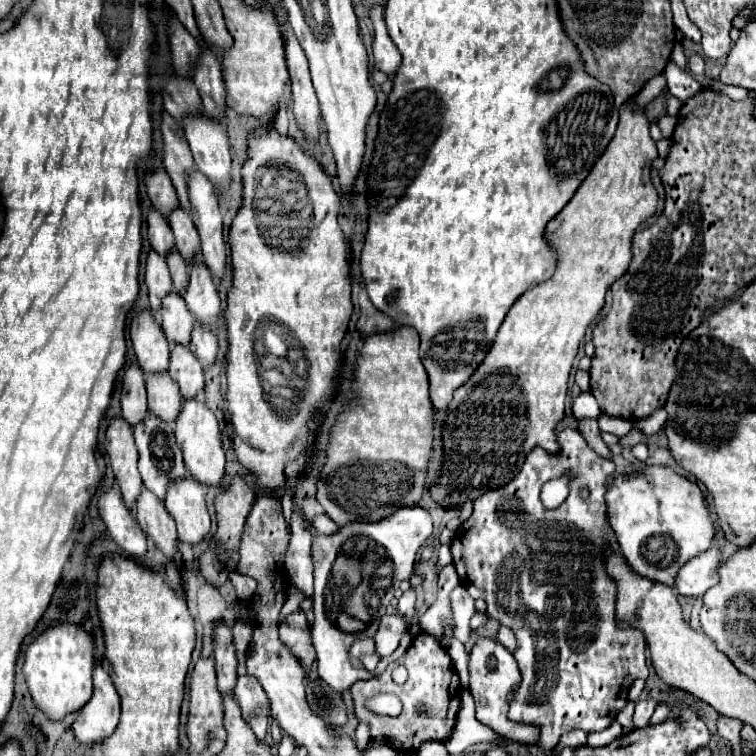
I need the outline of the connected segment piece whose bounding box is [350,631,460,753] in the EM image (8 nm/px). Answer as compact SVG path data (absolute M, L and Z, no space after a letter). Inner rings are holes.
M424 631L412 639L408 651L398 661L390 663L380 677L354 683L350 693L354 701L354 715L360 723L370 725L370 737L376 741L386 741L388 745L392 743L392 747L402 747L402 751L410 751L410 753L418 751L422 741L442 741L444 743L446 739L450 739L454 725L456 725L456 715L460 709L460 679L454 671L452 659L448 651L440 645L440 641ZM396 665L404 665L410 673L404 685L396 685L390 677L392 667ZM376 693L398 695L402 701L402 713L398 717L380 717L380 715L366 711L364 699L360 699L358 695L376 695ZM418 703L424 703L426 707L430 707L430 715L426 717L418 715L416 713Z

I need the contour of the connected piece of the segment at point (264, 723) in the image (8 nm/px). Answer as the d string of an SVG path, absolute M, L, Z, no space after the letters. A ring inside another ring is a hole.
M242 675L234 687L234 697L256 739L264 741L270 725L270 705L258 679L254 679L252 675Z

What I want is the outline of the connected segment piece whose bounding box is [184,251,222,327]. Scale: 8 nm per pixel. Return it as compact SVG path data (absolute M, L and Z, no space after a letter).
M196 251L194 263L192 263L192 273L190 273L190 283L188 283L184 299L186 299L188 309L196 317L196 321L200 321L208 327L214 327L222 309L220 309L220 299L218 299L214 279L212 279L200 251Z

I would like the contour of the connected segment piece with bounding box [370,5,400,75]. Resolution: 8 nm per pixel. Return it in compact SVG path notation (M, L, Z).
M372 5L370 7L370 19L374 25L374 43L372 43L372 53L374 53L374 65L376 69L384 71L386 75L394 75L400 63L400 51L394 47L386 23L384 23L384 5Z

